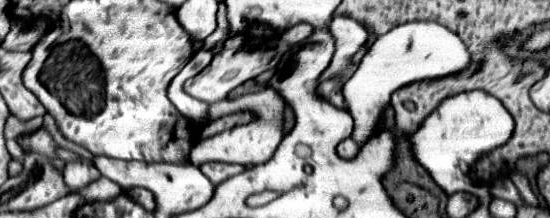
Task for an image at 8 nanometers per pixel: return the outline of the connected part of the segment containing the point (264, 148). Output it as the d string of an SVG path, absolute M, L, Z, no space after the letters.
M265 88L261 92L255 94L245 94L233 100L223 100L217 104L209 106L209 112L221 112L221 114L231 114L231 112L239 112L241 108L251 108L251 112L255 112L255 122L247 124L247 126L235 126L231 130L225 130L217 136L211 136L207 140L197 142L191 148L191 164L201 166L203 162L229 162L229 164L265 164L267 160L271 160L271 156L275 154L281 138L283 138L283 108L285 102L283 98L273 90L273 88Z

